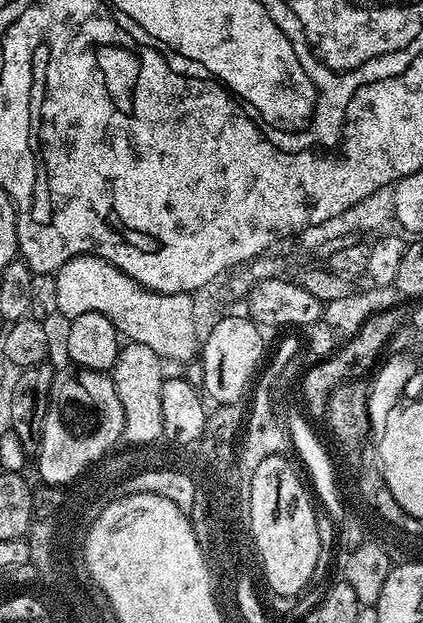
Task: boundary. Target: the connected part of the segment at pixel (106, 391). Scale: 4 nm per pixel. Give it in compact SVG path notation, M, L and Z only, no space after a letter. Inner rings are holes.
M68 365L65 371L57 370L53 374L34 467L36 463L42 482L63 488L84 474L93 463L99 463L117 446L116 442L121 442L123 434L122 401L118 401L111 378L103 371Z

